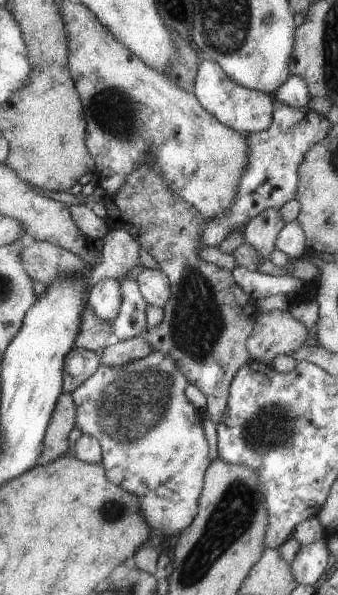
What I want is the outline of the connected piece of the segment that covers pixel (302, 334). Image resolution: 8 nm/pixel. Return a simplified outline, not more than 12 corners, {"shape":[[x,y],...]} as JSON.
{"shape":[[288,310],[256,317],[251,359],[293,355],[307,329]]}

